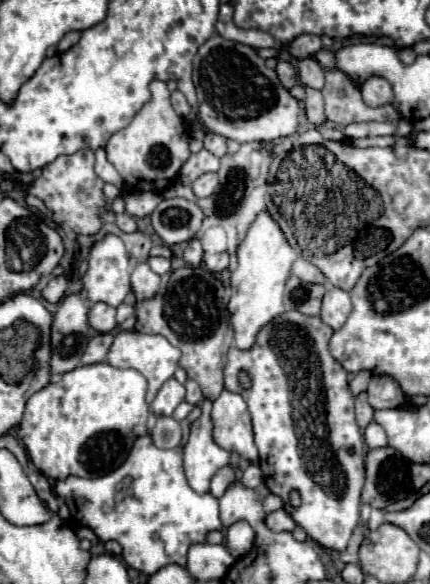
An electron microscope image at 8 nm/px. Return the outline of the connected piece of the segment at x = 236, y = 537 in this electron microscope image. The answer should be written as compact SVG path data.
M239 521L239 523L233 523L233 525L227 529L225 545L227 545L227 549L231 551L231 555L233 555L235 559L247 555L247 553L251 551L253 543L255 543L255 531L251 529L249 523Z

